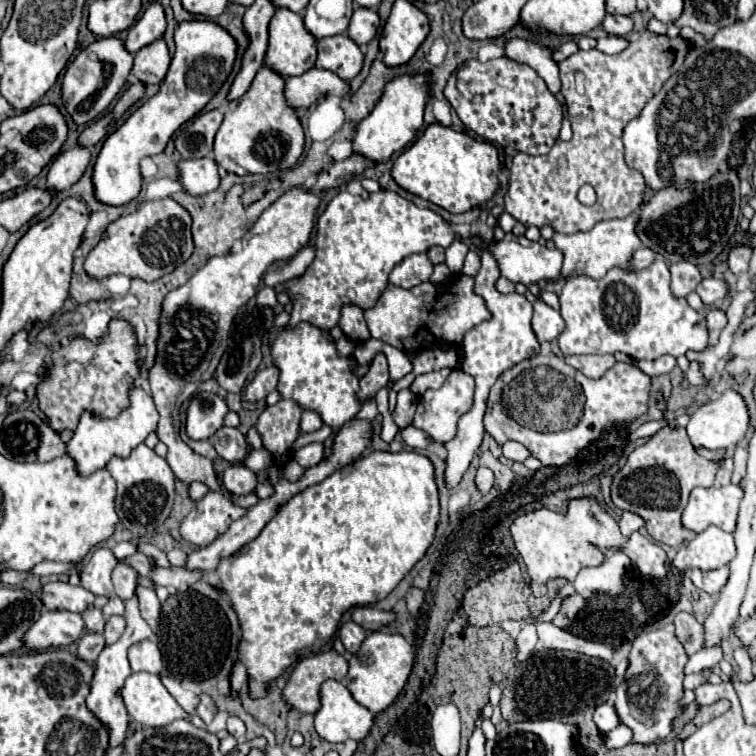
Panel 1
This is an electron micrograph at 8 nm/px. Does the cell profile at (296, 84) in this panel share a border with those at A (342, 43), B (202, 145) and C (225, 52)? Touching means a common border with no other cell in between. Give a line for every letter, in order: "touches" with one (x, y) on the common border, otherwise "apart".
A: touches (332, 71)
B: apart
C: apart

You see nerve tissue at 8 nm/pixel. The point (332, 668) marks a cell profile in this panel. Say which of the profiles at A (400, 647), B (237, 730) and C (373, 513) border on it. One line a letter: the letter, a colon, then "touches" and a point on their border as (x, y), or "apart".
A: touches (347, 671)
B: apart
C: touches (307, 653)

